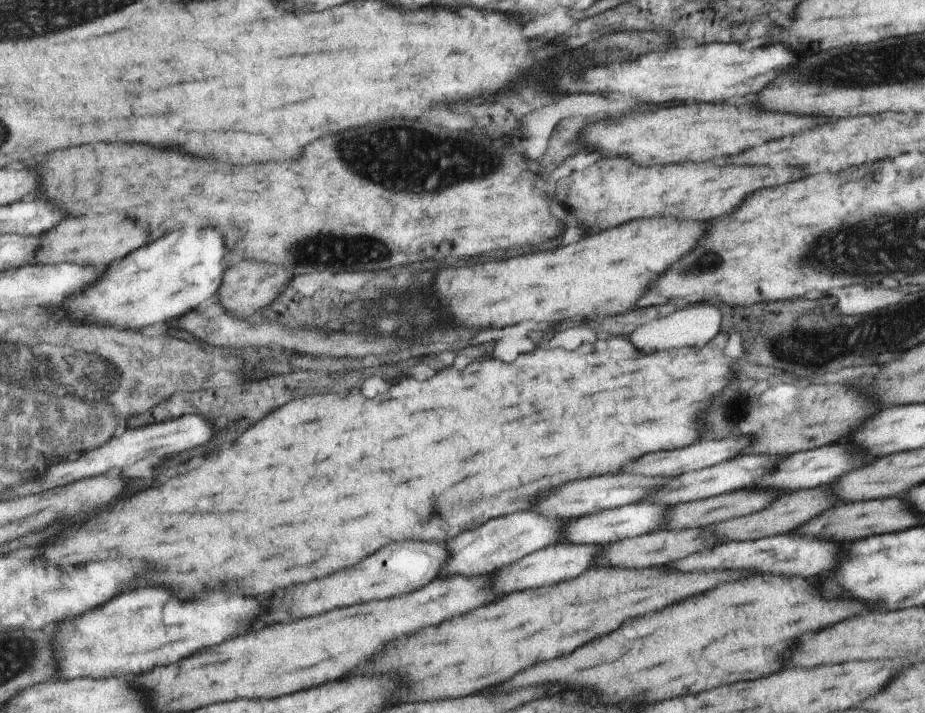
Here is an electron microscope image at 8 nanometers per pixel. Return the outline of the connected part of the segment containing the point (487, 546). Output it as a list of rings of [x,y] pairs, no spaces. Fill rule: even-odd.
[[[517,512],[509,516],[501,516],[495,520],[487,520],[487,524],[481,524],[479,528],[471,528],[451,540],[445,542],[445,548],[449,552],[449,558],[439,570],[439,576],[483,576],[489,574],[495,568],[501,568],[505,562],[511,564],[519,560],[523,554],[531,554],[539,548],[545,548],[547,544],[555,544],[561,530],[559,520],[541,518],[531,512]]]

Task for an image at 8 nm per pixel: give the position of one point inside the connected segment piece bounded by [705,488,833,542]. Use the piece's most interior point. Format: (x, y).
(787, 511)

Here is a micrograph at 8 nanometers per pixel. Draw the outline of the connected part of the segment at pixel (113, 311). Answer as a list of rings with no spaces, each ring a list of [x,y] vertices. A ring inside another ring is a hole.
[[[185,228],[167,234],[167,242],[163,236],[157,242],[151,242],[151,246],[147,244],[127,258],[107,266],[105,274],[89,286],[87,294],[85,290],[79,292],[61,308],[83,324],[117,326],[123,330],[143,330],[147,326],[177,320],[218,294],[219,276],[225,272],[225,264],[219,268],[219,260],[225,258],[225,252],[225,240],[219,238],[217,230]]]

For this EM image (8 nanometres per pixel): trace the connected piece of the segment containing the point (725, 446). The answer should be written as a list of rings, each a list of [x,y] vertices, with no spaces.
[[[723,438],[709,442],[695,442],[687,448],[647,454],[631,464],[625,464],[617,470],[617,474],[639,474],[639,476],[677,476],[689,470],[699,470],[705,466],[713,466],[717,462],[729,460],[741,448],[745,448],[749,438]]]

